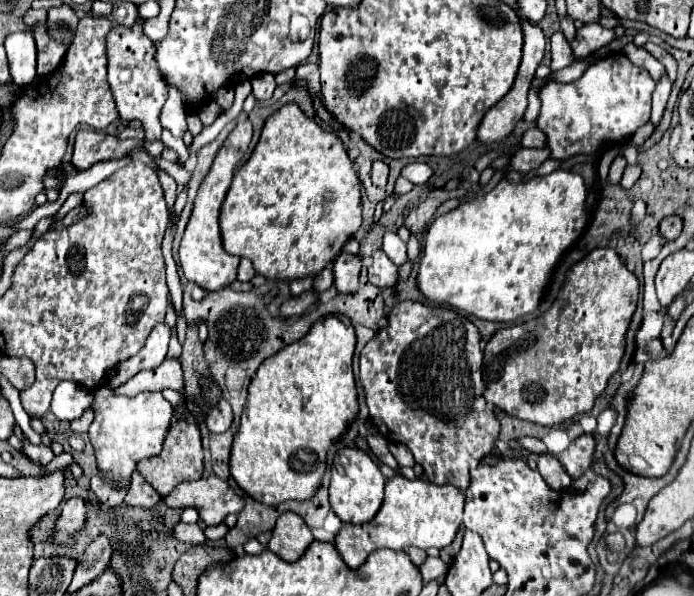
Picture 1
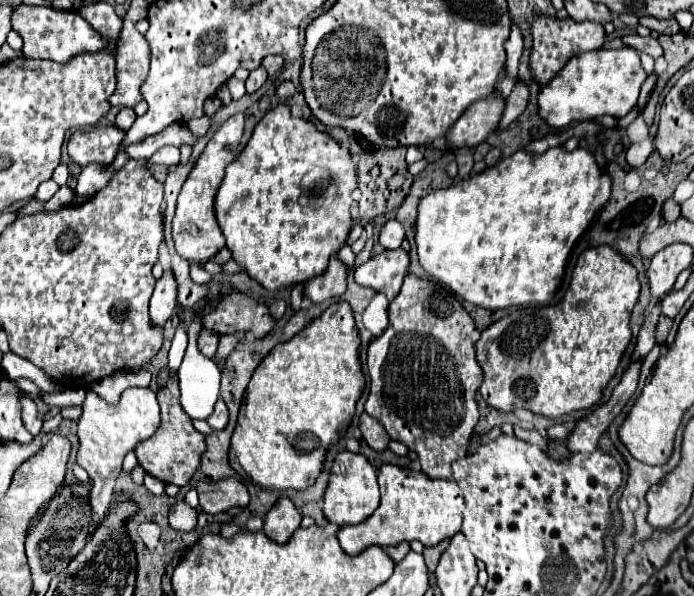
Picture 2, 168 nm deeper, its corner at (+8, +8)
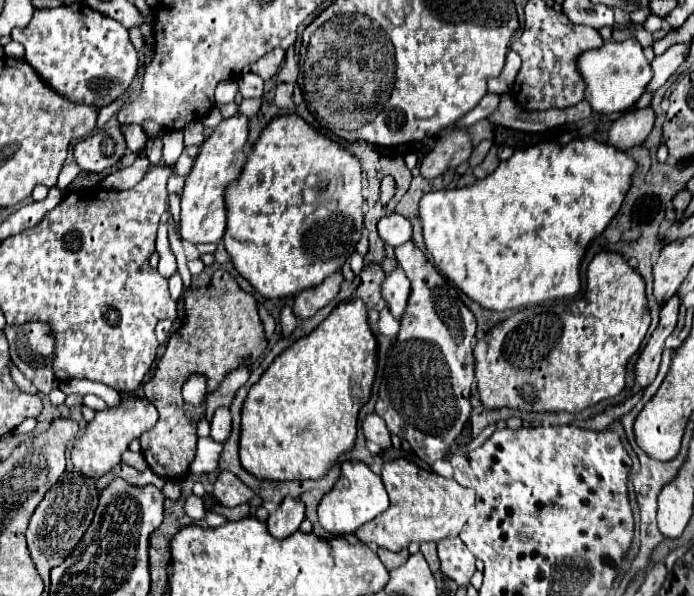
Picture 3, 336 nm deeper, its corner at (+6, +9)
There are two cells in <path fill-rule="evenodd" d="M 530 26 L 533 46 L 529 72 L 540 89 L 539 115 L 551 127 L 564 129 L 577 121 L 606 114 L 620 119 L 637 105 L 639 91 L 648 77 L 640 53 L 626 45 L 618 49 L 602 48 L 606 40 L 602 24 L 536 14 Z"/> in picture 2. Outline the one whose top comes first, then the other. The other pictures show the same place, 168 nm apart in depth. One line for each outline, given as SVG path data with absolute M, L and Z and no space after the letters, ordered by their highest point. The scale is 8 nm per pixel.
M536 14L533 15L530 26L533 46L529 55L529 72L539 89L543 89L570 58L579 53L600 49L606 40L602 24L591 21L575 22L571 17L560 20Z
M626 45L618 49L601 47L576 54L543 89L540 89L539 115L556 130L564 129L577 121L591 120L606 114L618 119L623 118L637 105L639 91L647 77L640 53Z

